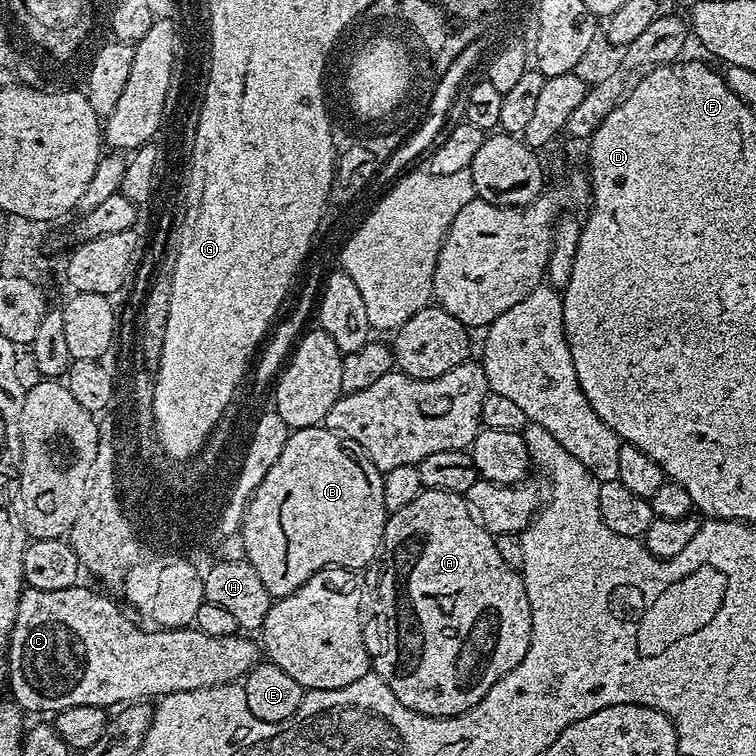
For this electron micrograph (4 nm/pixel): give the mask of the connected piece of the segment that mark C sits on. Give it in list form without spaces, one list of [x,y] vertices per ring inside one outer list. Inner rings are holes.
[[[77,586],[75,588],[67,588],[66,590],[38,590],[37,588],[25,587],[24,592],[20,596],[18,602],[18,618],[14,622],[14,630],[10,641],[10,649],[12,648],[12,661],[8,664],[8,684],[12,687],[10,692],[11,699],[15,700],[25,713],[32,712],[49,712],[55,714],[66,710],[70,706],[98,706],[105,710],[111,709],[111,704],[115,706],[123,706],[129,702],[139,701],[141,698],[159,698],[161,696],[169,696],[175,692],[185,692],[186,690],[198,690],[199,688],[214,688],[219,684],[231,684],[239,681],[247,676],[249,670],[255,664],[261,663],[262,652],[252,640],[247,640],[247,635],[237,634],[235,636],[227,636],[226,638],[210,638],[210,634],[202,634],[194,626],[182,628],[170,628],[167,630],[152,630],[147,632],[144,628],[139,628],[130,617],[124,616],[124,612],[110,600],[109,595],[103,594],[99,596],[96,592],[91,592],[88,588]]]

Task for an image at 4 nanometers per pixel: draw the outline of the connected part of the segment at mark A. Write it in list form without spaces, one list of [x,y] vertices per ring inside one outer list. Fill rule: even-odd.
[[[426,488],[418,494],[418,498],[414,498],[414,502],[409,502],[407,506],[402,506],[402,510],[391,513],[380,543],[379,564],[380,573],[377,574],[376,580],[370,581],[369,584],[367,581],[366,584],[367,603],[369,600],[370,603],[376,604],[376,612],[384,623],[384,633],[380,636],[380,649],[377,652],[375,649],[370,660],[370,668],[382,678],[382,682],[386,682],[386,686],[390,686],[390,690],[394,690],[394,698],[398,698],[402,706],[423,716],[457,716],[475,708],[478,702],[482,702],[482,698],[486,698],[494,682],[510,674],[510,670],[514,670],[514,666],[518,666],[518,662],[526,658],[532,633],[532,615],[530,602],[526,598],[524,577],[517,569],[506,566],[506,562],[502,562],[502,554],[498,554],[496,537],[491,532],[482,530],[482,526],[478,526],[478,522],[470,518],[470,510],[466,510],[466,502],[461,493]]]

